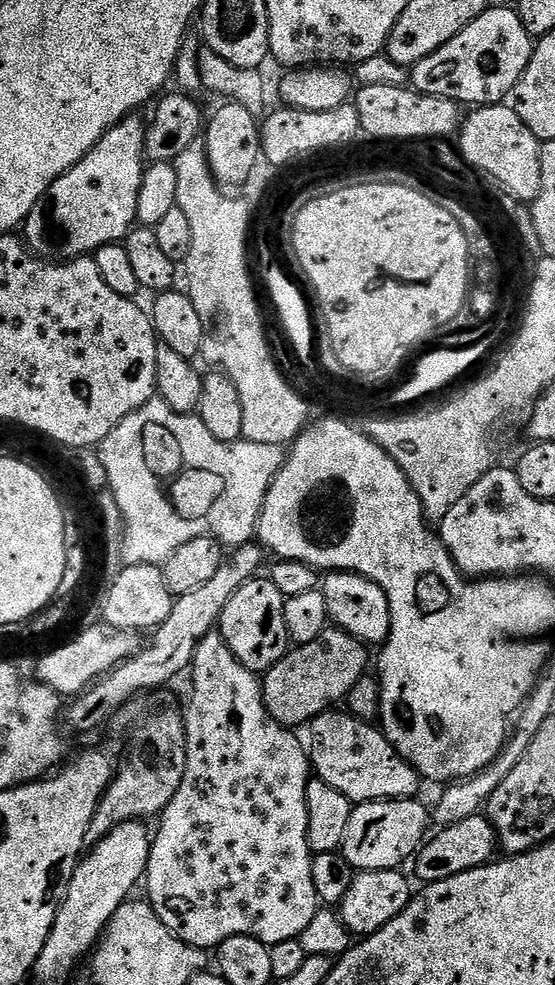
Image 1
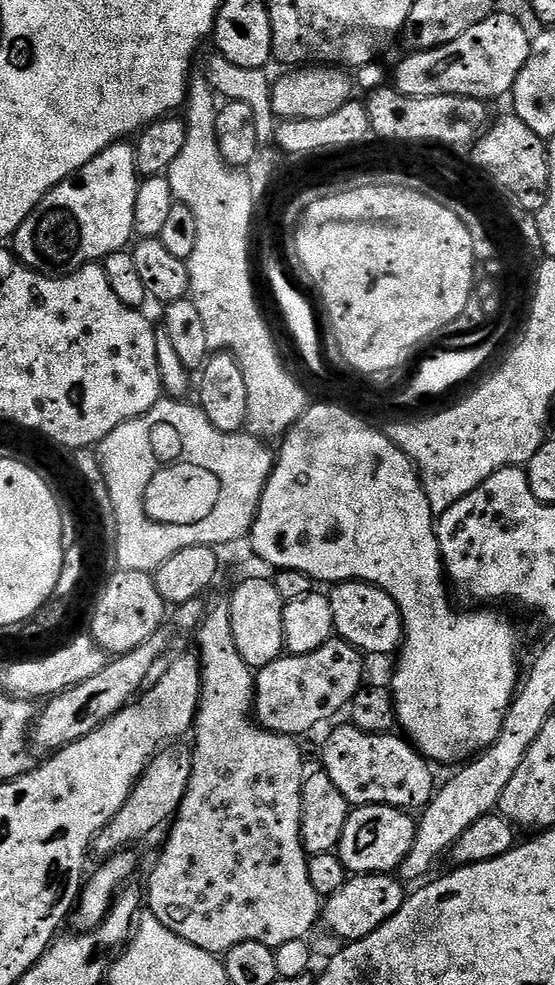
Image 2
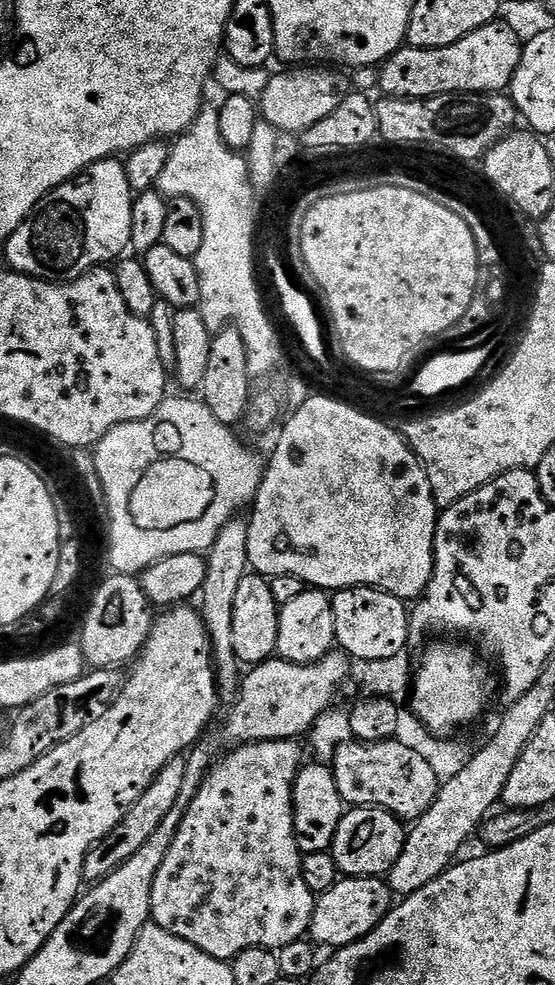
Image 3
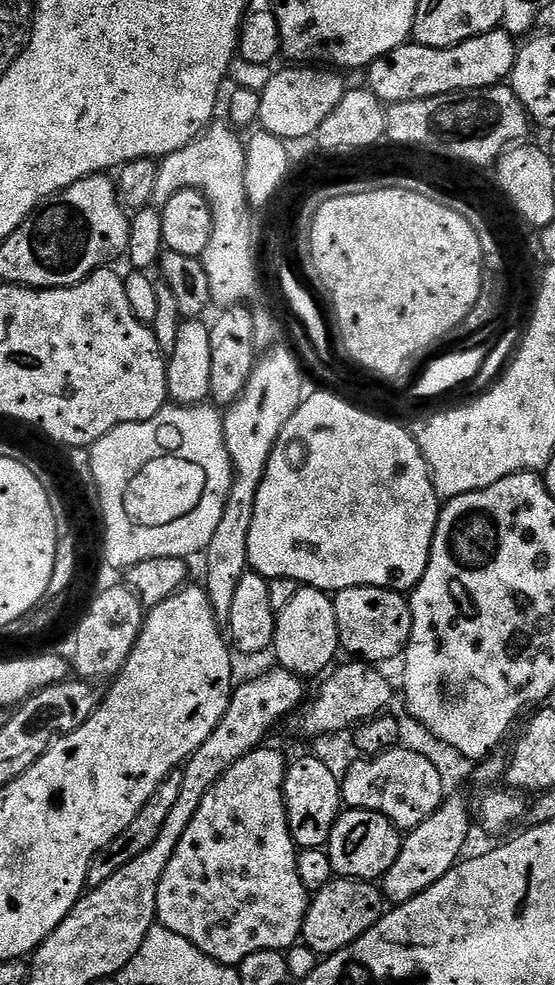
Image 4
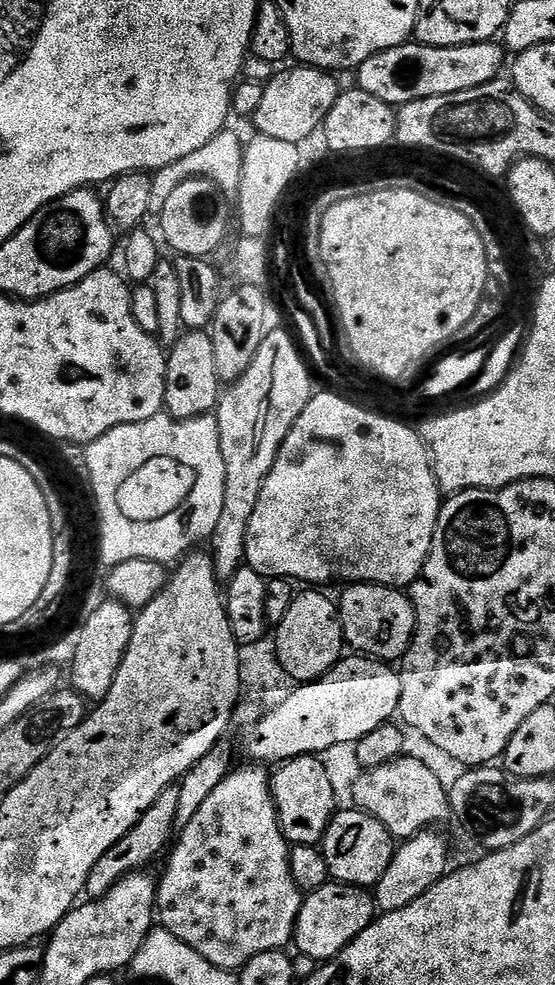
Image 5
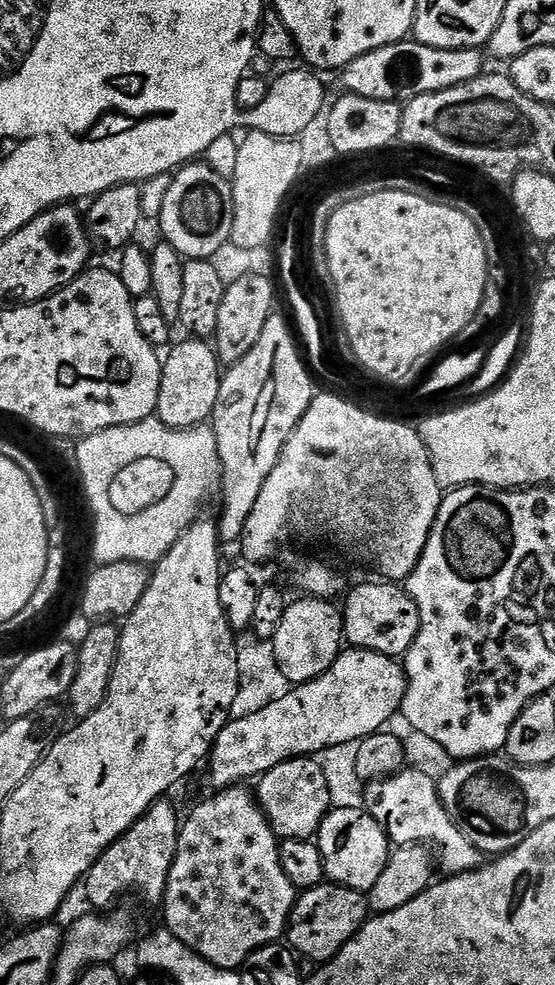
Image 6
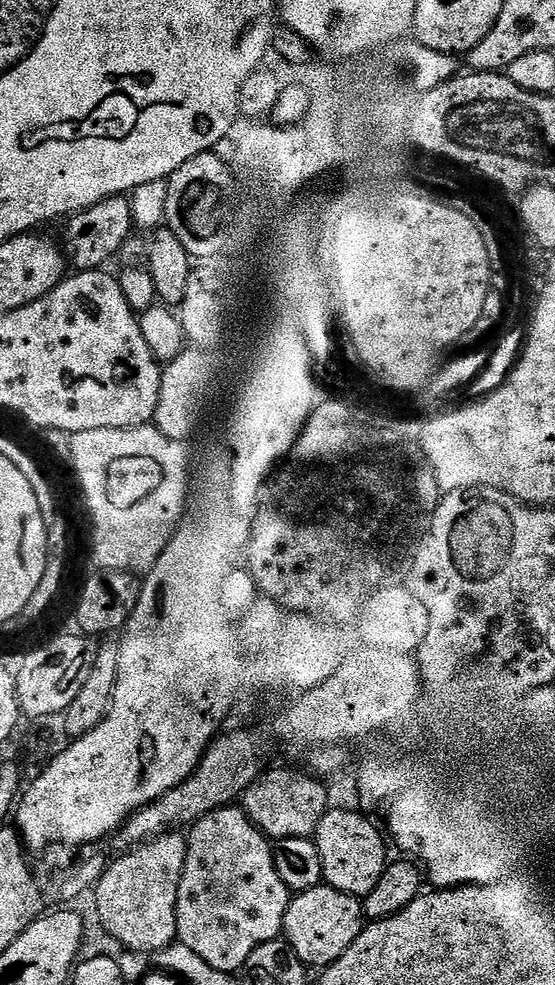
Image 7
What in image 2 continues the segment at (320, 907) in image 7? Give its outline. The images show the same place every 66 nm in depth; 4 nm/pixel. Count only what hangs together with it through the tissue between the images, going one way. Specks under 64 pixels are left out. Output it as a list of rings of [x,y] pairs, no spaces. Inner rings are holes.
[[[356,874],[348,879],[334,895],[327,897],[322,904],[322,924],[333,936],[342,942],[361,940],[378,926],[382,926],[398,910],[402,910],[406,899],[405,885],[392,874]]]

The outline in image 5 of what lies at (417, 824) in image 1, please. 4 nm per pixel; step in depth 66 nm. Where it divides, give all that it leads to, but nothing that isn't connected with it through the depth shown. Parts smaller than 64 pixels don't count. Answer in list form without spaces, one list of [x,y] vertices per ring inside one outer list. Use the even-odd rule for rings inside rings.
[[[340,810],[332,817],[322,841],[322,851],[329,877],[333,881],[371,889],[382,878],[382,874],[386,874],[397,845],[378,818],[359,810],[351,811]]]

